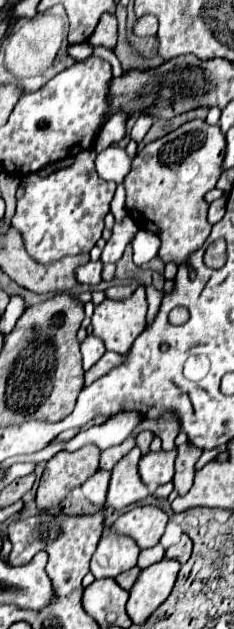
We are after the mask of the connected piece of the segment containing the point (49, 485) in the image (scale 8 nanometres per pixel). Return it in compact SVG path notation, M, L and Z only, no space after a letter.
M87 444L77 452L59 452L51 458L37 488L37 506L59 504L71 488L81 486L85 478L93 476L99 470L99 454L97 446Z

